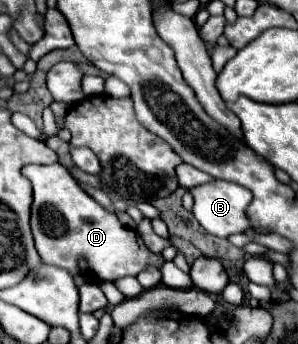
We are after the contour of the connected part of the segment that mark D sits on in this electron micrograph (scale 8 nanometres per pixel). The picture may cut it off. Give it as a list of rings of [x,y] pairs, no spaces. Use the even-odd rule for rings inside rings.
[[[59,162],[51,166],[29,164],[21,170],[25,178],[33,184],[33,210],[31,210],[31,230],[35,236],[35,246],[45,264],[69,270],[73,276],[79,274],[79,260],[87,260],[91,272],[99,280],[117,280],[123,276],[137,276],[151,260],[151,264],[161,264],[161,258],[151,254],[135,230],[121,226],[115,214],[99,206],[91,196],[87,196],[77,180]]]

